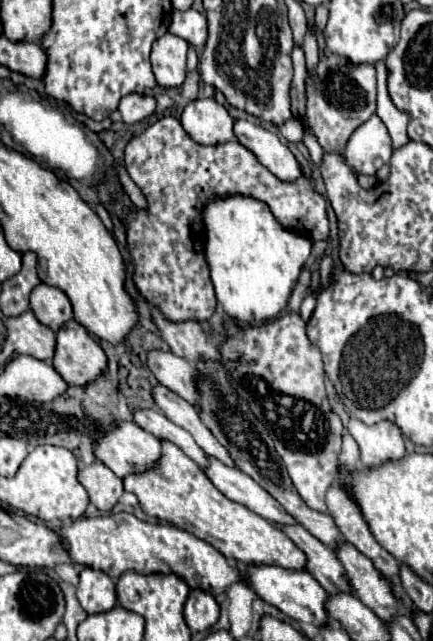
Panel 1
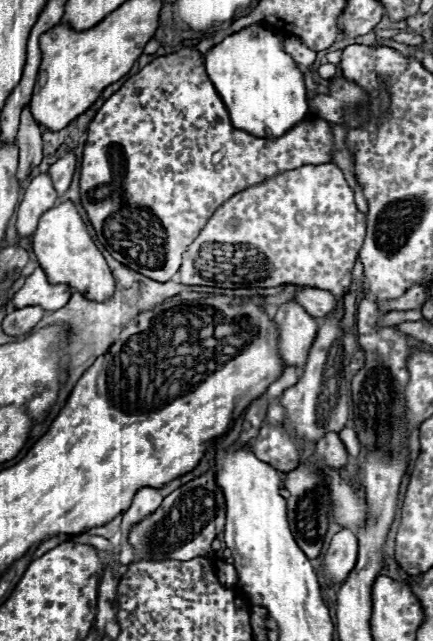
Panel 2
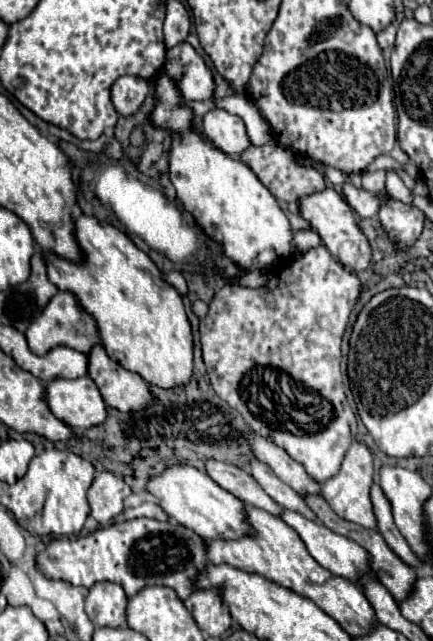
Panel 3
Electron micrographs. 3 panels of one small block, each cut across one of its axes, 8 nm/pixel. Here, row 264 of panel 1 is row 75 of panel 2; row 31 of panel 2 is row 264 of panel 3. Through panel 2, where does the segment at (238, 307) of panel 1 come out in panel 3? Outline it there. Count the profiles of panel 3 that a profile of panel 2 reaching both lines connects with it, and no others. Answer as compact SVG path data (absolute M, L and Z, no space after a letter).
M162 68L154 76L152 86L156 104L148 120L152 126L170 134L170 182L174 184L176 196L184 208L194 214L196 222L212 240L224 246L224 254L238 262L244 270L262 270L280 258L288 258L292 228L270 190L244 162L234 160L212 146L208 138L194 128L194 112L184 104L182 94L178 92L178 80L170 78Z

